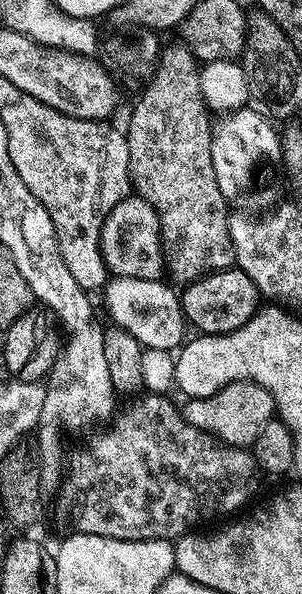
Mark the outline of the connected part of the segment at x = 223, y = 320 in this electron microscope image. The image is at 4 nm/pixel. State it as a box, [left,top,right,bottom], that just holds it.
[181,266,260,335]

